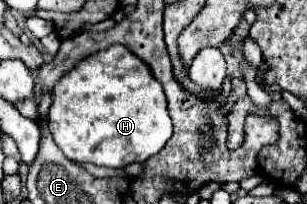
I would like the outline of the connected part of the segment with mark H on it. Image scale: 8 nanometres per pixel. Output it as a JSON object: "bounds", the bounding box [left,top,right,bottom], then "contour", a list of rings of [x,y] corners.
{"bounds":[50,45,172,167],"contour":[[[112,45],[82,59],[56,83],[50,107],[50,131],[62,153],[76,163],[126,167],[130,163],[144,163],[156,155],[172,137],[172,121],[164,89],[154,79],[150,67],[124,45]]]}

